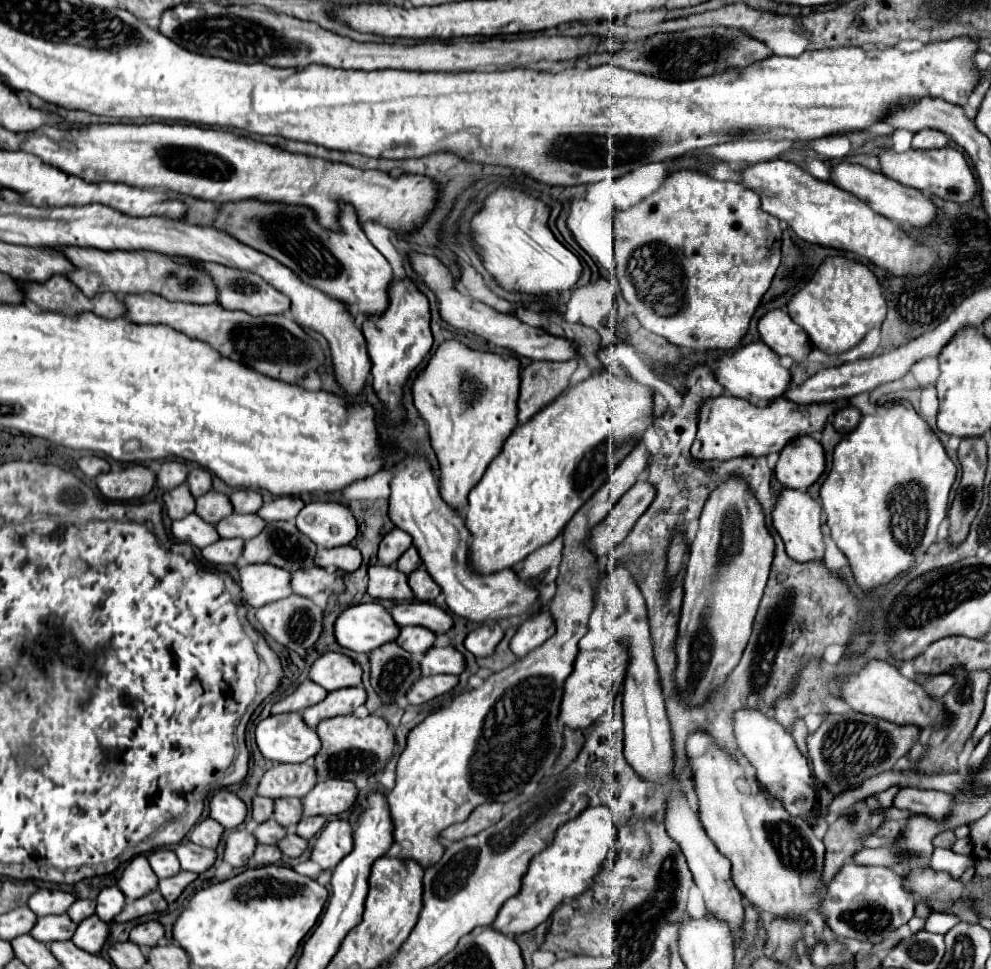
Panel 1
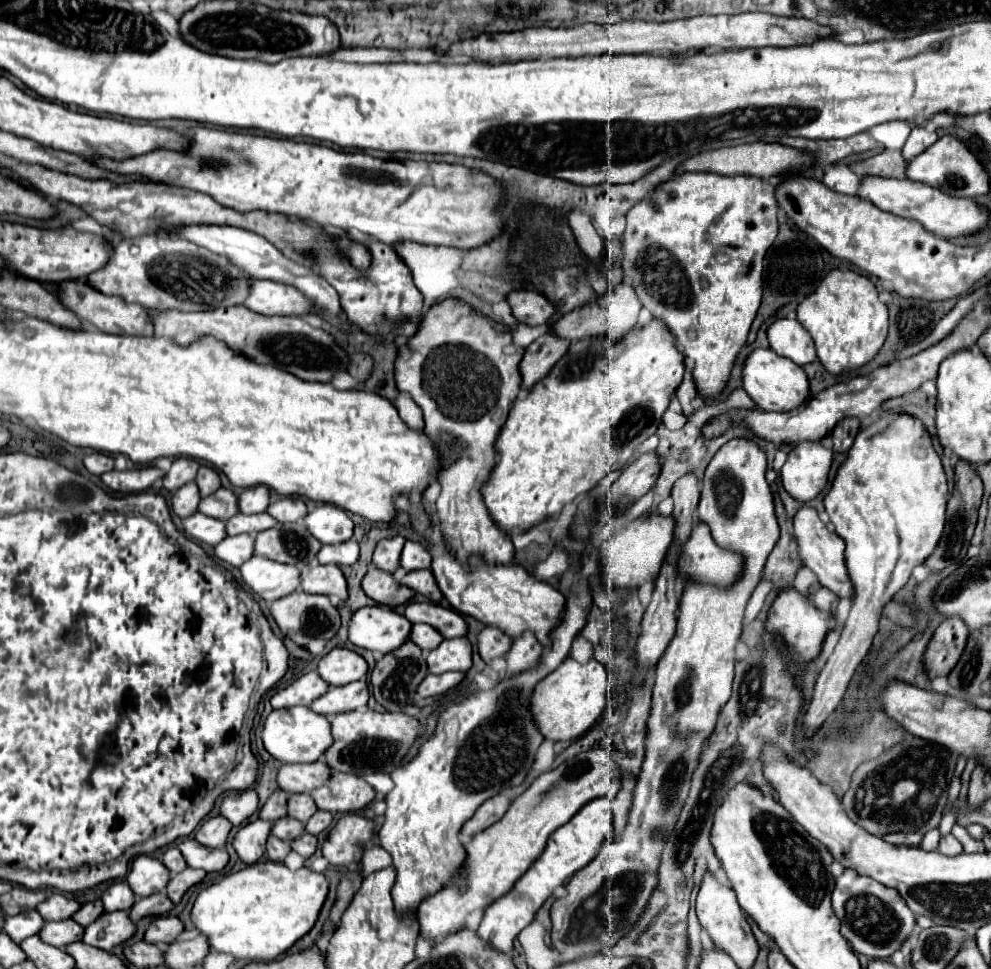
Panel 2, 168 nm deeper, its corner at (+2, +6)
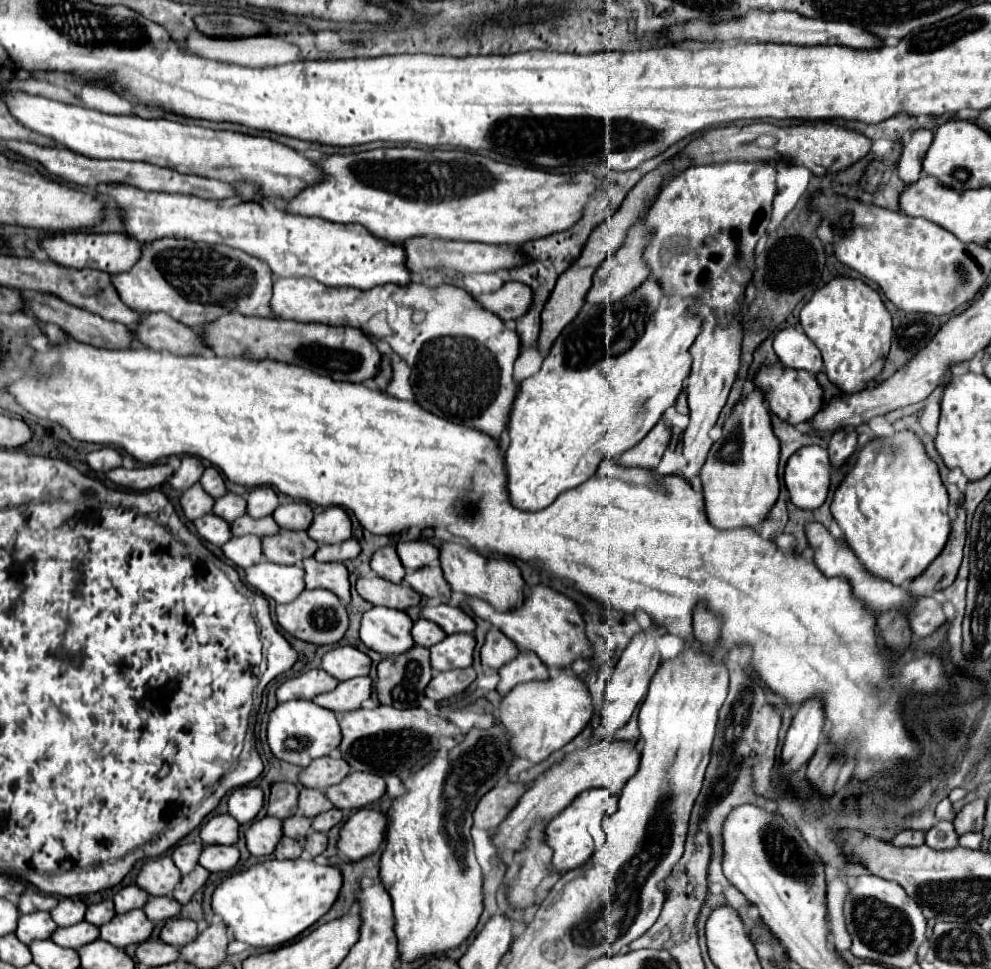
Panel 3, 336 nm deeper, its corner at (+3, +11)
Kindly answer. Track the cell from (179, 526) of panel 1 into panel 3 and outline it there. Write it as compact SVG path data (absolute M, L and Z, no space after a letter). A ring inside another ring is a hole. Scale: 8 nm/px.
M208 513L204 517L198 517L194 521L194 527L196 527L196 531L198 531L198 535L202 539L206 539L208 543L212 543L216 547L222 547L232 537L228 521L224 521L222 517L218 517L214 513Z

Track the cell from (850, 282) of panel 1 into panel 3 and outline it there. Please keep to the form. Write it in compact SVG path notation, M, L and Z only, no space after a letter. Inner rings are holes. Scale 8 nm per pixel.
M834 277L828 281L802 307L800 325L820 349L828 379L844 393L864 389L880 375L892 341L892 317L878 291L864 281L850 277Z

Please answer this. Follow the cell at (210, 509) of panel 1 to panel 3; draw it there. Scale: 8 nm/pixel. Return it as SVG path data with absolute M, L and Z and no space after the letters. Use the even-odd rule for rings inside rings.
M228 491L226 495L214 499L212 511L230 523L234 521L234 517L242 517L242 513L246 513L246 501L240 495Z

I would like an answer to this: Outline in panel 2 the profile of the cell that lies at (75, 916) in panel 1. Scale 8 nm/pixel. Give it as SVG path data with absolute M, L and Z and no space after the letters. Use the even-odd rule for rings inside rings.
M93 900L93 902L87 902L85 906L81 906L81 910L73 916L75 922L79 922L83 928L89 926L91 922L95 922L95 918L99 918L99 914L103 914L103 902L101 900Z

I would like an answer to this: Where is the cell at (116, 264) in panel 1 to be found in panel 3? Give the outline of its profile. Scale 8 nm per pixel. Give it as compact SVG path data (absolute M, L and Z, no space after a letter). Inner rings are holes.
M174 237L142 243L142 255L136 265L110 279L130 309L138 313L162 311L188 327L204 325L228 311L272 317L268 305L272 273L268 265L228 245L194 243Z

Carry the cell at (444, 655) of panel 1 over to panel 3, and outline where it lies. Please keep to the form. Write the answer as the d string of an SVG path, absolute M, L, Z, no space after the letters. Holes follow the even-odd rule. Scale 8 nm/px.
M452 633L446 635L440 643L430 647L430 663L436 671L450 671L458 667L472 665L474 653L474 637L470 633Z

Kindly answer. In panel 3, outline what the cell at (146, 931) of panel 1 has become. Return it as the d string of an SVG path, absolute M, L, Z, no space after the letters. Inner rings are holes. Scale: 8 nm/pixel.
M174 917L168 919L164 923L164 927L160 929L160 939L168 945L184 945L186 941L192 941L198 933L198 925L192 919L182 919L182 917Z

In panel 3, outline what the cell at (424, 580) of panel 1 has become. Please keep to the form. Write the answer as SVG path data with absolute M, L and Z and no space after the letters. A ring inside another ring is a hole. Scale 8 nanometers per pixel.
M420 567L416 571L406 573L404 581L416 589L420 595L426 595L434 601L450 601L450 585L442 575L440 567Z

